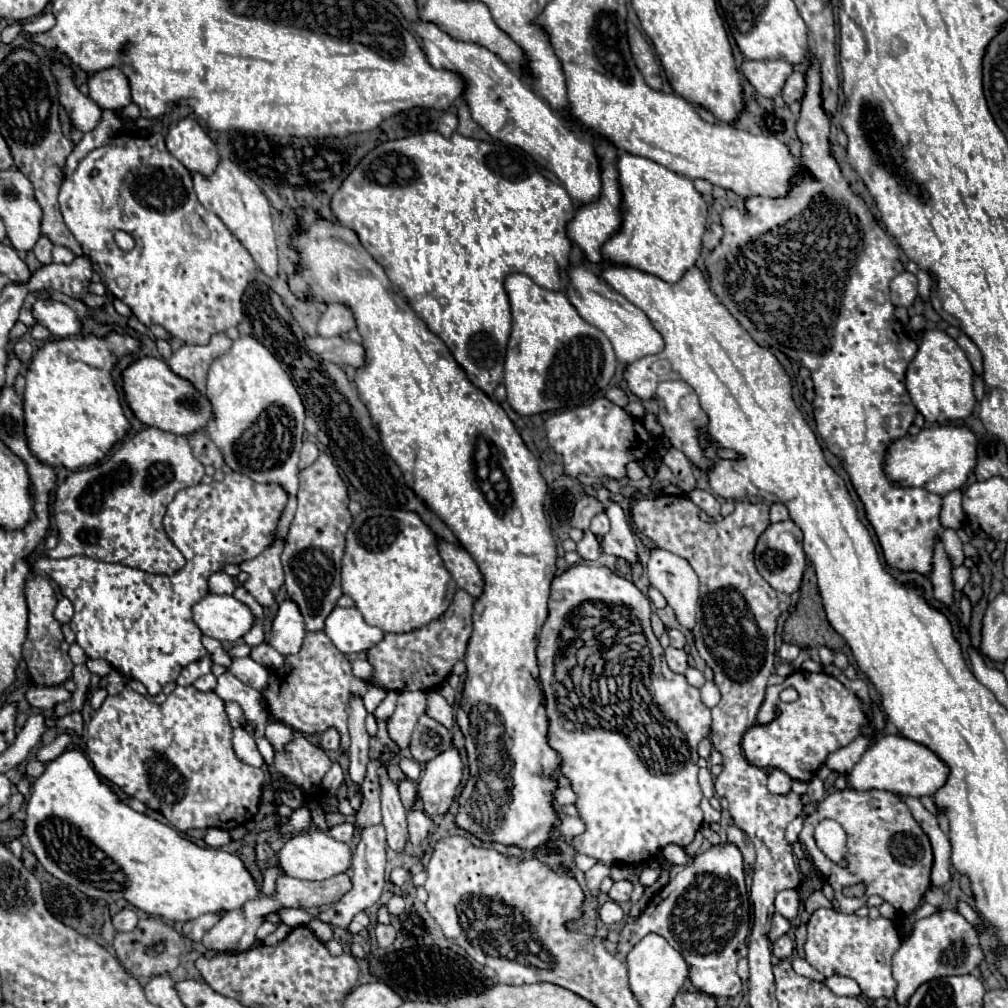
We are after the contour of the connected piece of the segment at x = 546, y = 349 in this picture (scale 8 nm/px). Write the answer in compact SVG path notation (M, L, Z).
M510 274L504 282L504 290L512 308L512 334L504 364L504 386L508 392L508 404L514 408L514 412L520 416L530 416L548 410L566 410L588 404L602 396L618 364L610 340L596 326L580 318L576 308L568 304L564 292L540 288L526 274Z

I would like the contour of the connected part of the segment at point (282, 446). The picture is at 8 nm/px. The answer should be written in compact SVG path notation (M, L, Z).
M240 336L234 340L232 348L216 358L208 372L208 398L212 400L214 418L206 432L212 442L224 452L224 462L234 472L244 472L256 482L278 482L290 496L298 492L298 452L302 448L304 418L306 410L300 400L298 390L294 388L290 376L284 372L274 354L252 336Z

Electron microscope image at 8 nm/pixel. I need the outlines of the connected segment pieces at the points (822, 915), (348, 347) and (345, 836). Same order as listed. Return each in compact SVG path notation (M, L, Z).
M820 908L808 920L808 938L804 944L806 960L822 972L826 978L840 974L856 980L864 996L876 998L894 998L896 982L892 978L892 954L900 946L900 936L896 924L888 918L860 918L856 914L842 914L834 908Z
M332 336L332 338L306 338L308 348L322 356L324 360L330 360L338 366L352 366L360 368L366 362L366 350L362 344L352 342L346 336Z
M342 822L342 824L334 826L334 828L330 828L330 836L336 838L336 840L340 840L340 842L350 844L352 842L352 836L354 836L354 824Z

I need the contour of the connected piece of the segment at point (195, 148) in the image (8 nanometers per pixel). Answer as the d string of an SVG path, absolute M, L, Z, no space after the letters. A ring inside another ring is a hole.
M184 118L168 130L166 148L190 172L200 172L204 176L210 176L220 160L216 144L194 118Z

